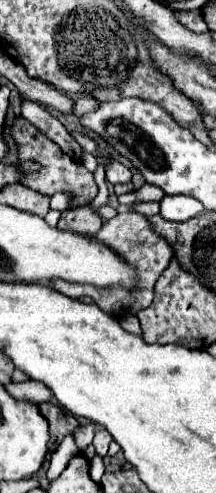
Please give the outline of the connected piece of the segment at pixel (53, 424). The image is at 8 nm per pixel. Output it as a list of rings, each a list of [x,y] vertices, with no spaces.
[[[40,403],[38,409],[46,417],[46,421],[50,423],[50,451],[56,451],[60,441],[66,435],[72,435],[80,425],[74,415],[66,413],[62,407],[58,407],[54,403]]]

